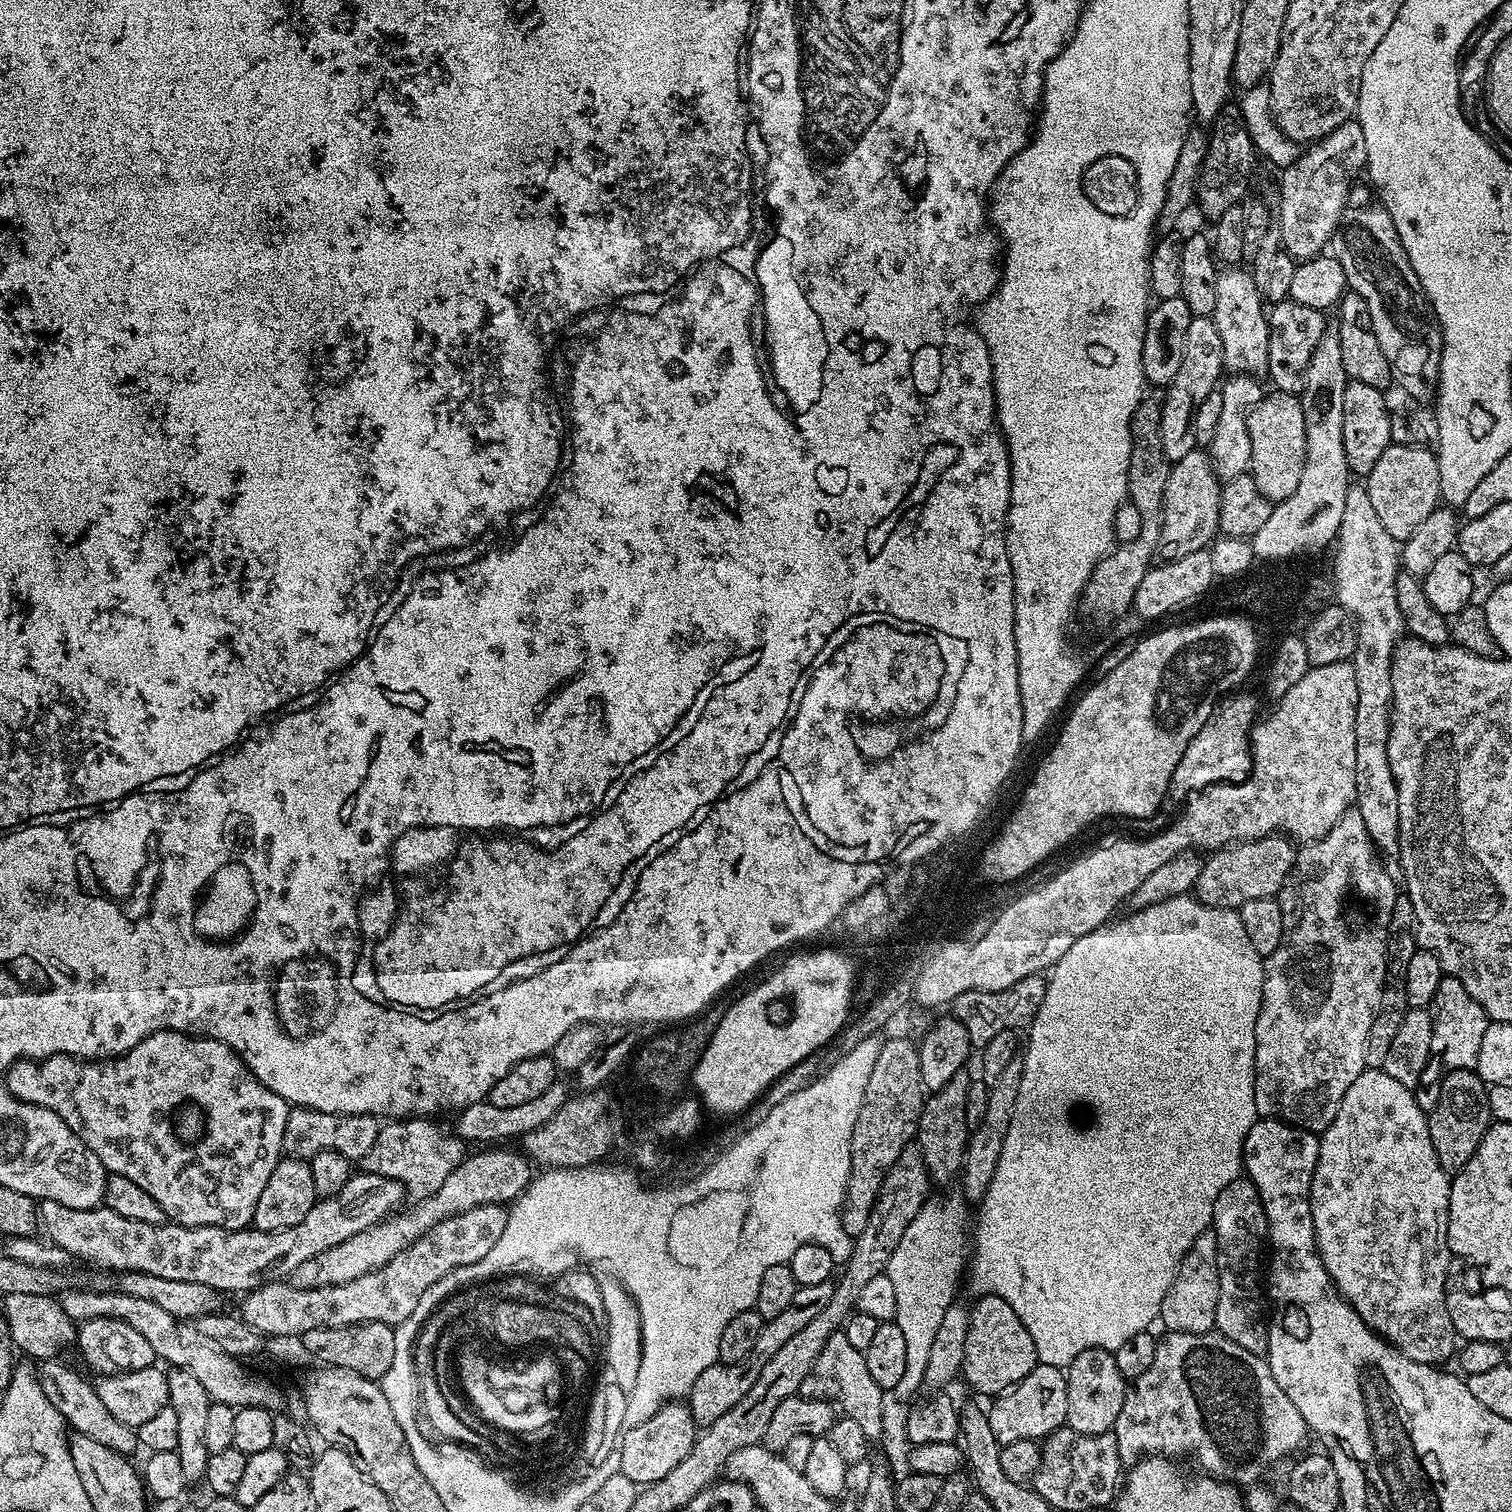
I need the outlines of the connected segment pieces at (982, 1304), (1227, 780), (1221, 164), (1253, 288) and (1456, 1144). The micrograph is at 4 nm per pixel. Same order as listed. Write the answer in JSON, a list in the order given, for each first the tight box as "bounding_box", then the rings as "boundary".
[{"bounding_box":[962,1296,1038,1398],"boundary":[[[980,1296],[977,1301],[968,1313],[962,1376],[968,1379],[974,1391],[981,1392],[987,1398],[995,1398],[1022,1382],[1022,1378],[1036,1368],[1038,1361],[1034,1338],[1030,1338],[1030,1330],[1022,1326],[1022,1318],[1014,1314],[1014,1306],[1010,1306],[1010,1302],[997,1296]]]},{"bounding_box":[1168,690,1260,802],"boundary":[[[1233,690],[1214,706],[1210,718],[1206,718],[1206,726],[1194,734],[1190,746],[1186,746],[1186,754],[1182,754],[1182,762],[1172,775],[1168,787],[1168,796],[1183,802],[1202,788],[1211,784],[1241,784],[1252,773],[1252,726],[1256,723],[1260,712],[1260,700],[1252,692]]]},{"bounding_box":[1195,110,1258,222],"boundary":[[[1236,110],[1225,111],[1211,125],[1204,164],[1195,184],[1195,203],[1200,204],[1200,212],[1209,222],[1220,220],[1230,206],[1240,204],[1249,195],[1248,183],[1252,180],[1252,167],[1256,160],[1258,153],[1252,144],[1252,135],[1244,124],[1243,115]]]},{"bounding_box":[1211,266,1268,377],"boundary":[[[1224,266],[1217,271],[1218,287],[1211,318],[1222,337],[1224,367],[1229,373],[1263,377],[1268,371],[1268,318],[1262,301],[1262,290],[1257,287],[1251,271],[1240,266]]]},{"bounding_box":[1427,1068,1493,1172],"boundary":[[[1452,1068],[1441,1078],[1438,1106],[1427,1113],[1427,1118],[1430,1142],[1434,1142],[1434,1154],[1438,1154],[1438,1162],[1444,1172],[1460,1172],[1462,1166],[1474,1158],[1478,1142],[1482,1142],[1488,1125],[1493,1123],[1488,1105],[1488,1089],[1489,1085],[1484,1084],[1480,1075],[1470,1068]]]}]

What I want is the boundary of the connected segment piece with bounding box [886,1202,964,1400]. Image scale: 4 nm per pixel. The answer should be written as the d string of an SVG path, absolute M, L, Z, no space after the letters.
M929 1202L922 1206L922 1210L906 1226L906 1234L902 1234L902 1242L894 1246L894 1254L888 1259L888 1274L891 1285L894 1286L895 1301L897 1303L894 1322L902 1330L906 1338L906 1370L902 1373L902 1382L890 1390L890 1396L896 1400L908 1400L924 1384L926 1358L930 1358L930 1346L934 1342L934 1334L938 1331L938 1322L942 1322L942 1314L946 1314L948 1307L957 1299L956 1283L960 1280L960 1267L964 1260L960 1255L964 1252L964 1228L956 1224L956 1208L952 1204L935 1204Z

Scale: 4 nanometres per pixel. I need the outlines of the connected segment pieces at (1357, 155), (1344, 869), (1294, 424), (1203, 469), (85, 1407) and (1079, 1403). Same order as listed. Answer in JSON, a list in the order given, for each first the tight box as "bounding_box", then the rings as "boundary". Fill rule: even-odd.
[{"bounding_box":[1278,119,1366,261],"boundary":[[[1356,119],[1342,122],[1340,128],[1335,128],[1323,140],[1317,140],[1307,150],[1301,151],[1299,158],[1289,168],[1283,169],[1279,173],[1280,212],[1278,208],[1278,227],[1280,229],[1280,242],[1283,249],[1293,259],[1301,261],[1319,255],[1329,247],[1332,237],[1337,235],[1338,229],[1341,227],[1340,215],[1343,214],[1344,207],[1348,204],[1348,191],[1352,188],[1352,179],[1355,178],[1356,171],[1359,168],[1361,171],[1366,165],[1366,134],[1359,131],[1360,124]],[[1347,132],[1355,134],[1353,135],[1352,148],[1350,145],[1344,144],[1344,134]]]},{"bounding_box":[1254,806,1398,1133],"boundary":[[[1355,806],[1348,809],[1346,814],[1320,840],[1305,843],[1296,853],[1296,865],[1284,889],[1280,891],[1279,901],[1284,919],[1284,937],[1274,950],[1264,960],[1264,981],[1262,982],[1262,1002],[1258,1010],[1256,1023],[1256,1085],[1254,1086],[1254,1102],[1256,1111],[1261,1117],[1273,1120],[1283,1120],[1294,1128],[1305,1128],[1307,1132],[1322,1133],[1334,1122],[1334,1114],[1338,1114],[1338,1106],[1350,1090],[1350,1082],[1358,1078],[1365,1070],[1364,1055],[1366,1054],[1366,1034],[1370,1034],[1370,1022],[1374,1022],[1374,1010],[1384,989],[1384,971],[1388,965],[1388,923],[1394,910],[1394,902],[1398,895],[1398,884],[1394,881],[1393,873],[1384,867],[1378,859],[1377,849],[1368,837],[1366,822],[1362,822],[1362,814]]]},{"bounding_box":[1248,391,1306,506],"boundary":[[[1269,391],[1260,399],[1258,406],[1254,406],[1251,412],[1248,413],[1248,429],[1250,430],[1250,462],[1252,463],[1250,475],[1254,478],[1254,486],[1258,486],[1262,498],[1269,500],[1273,506],[1278,505],[1286,498],[1290,498],[1290,494],[1294,494],[1298,481],[1302,479],[1302,466],[1306,462],[1306,418],[1302,418],[1302,406],[1300,405],[1299,395],[1295,392]]]},{"bounding_box":[1156,450,1222,561],"boundary":[[[1197,450],[1186,458],[1175,461],[1168,469],[1162,534],[1158,534],[1156,556],[1161,561],[1186,558],[1198,550],[1208,548],[1220,532],[1218,510],[1222,481],[1212,468],[1212,458],[1207,451]]]},{"bounding_box":[38,1358,137,1457],"boundary":[[[60,1358],[39,1361],[38,1375],[46,1398],[50,1398],[50,1402],[56,1407],[58,1414],[62,1414],[72,1432],[86,1434],[86,1438],[91,1438],[102,1446],[110,1446],[110,1450],[121,1456],[131,1457],[132,1451],[137,1451],[137,1429],[126,1426],[126,1422],[118,1422],[118,1418],[114,1418],[114,1414],[110,1414],[110,1410],[102,1406],[102,1398],[98,1398],[95,1383],[91,1379],[83,1380],[74,1369],[67,1368]]]},{"bounding_box":[1066,1348,1129,1434],"boundary":[[[1105,1348],[1082,1350],[1082,1354],[1078,1354],[1078,1358],[1068,1364],[1066,1375],[1067,1427],[1078,1430],[1078,1434],[1106,1434],[1113,1431],[1129,1389],[1122,1370],[1118,1370],[1115,1355]]]}]

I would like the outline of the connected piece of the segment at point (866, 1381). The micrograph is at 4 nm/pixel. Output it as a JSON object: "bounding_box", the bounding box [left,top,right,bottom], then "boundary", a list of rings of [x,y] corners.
{"bounding_box":[799,1330,885,1442],"boundary":[[[842,1330],[835,1332],[830,1342],[822,1346],[822,1354],[818,1354],[818,1359],[814,1361],[810,1374],[806,1374],[799,1395],[811,1400],[827,1400],[843,1415],[854,1418],[854,1422],[858,1422],[858,1426],[866,1430],[866,1438],[870,1442],[876,1442],[876,1439],[884,1432],[885,1389],[880,1388],[878,1382],[874,1382],[870,1369],[866,1367],[864,1354],[848,1341]]]}

